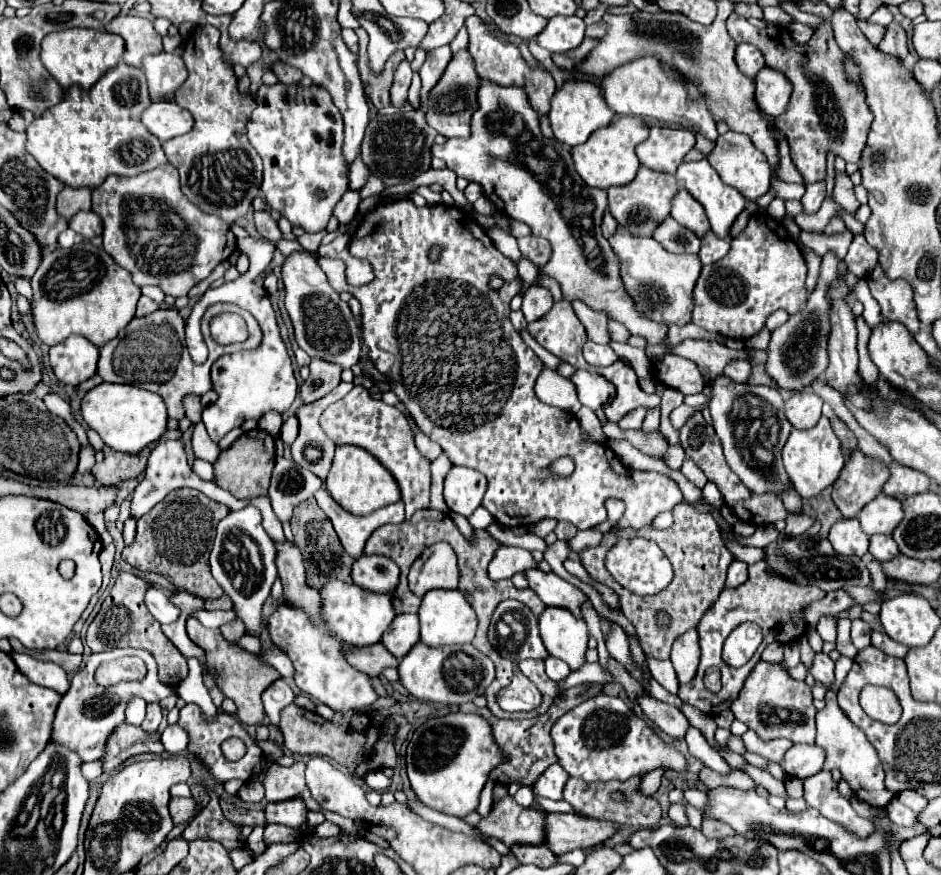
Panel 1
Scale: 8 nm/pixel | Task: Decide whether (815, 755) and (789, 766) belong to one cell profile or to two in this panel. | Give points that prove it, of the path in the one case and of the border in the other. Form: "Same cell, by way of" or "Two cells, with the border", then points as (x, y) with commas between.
Same cell, by way of (801, 758)

